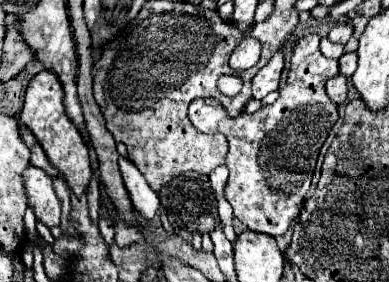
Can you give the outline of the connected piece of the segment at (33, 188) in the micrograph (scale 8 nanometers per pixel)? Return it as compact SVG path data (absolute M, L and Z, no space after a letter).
M27 168L23 172L23 186L27 194L27 206L35 210L35 216L49 228L59 226L61 202L53 190L53 180L39 172L39 168Z

